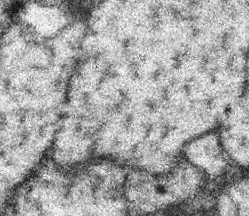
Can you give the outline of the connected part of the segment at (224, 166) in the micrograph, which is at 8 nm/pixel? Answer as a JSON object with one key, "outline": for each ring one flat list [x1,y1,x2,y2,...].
{"outline":[[207,133,185,147,187,161,196,165,208,179,219,179,230,170,232,159,225,154,219,135]]}

